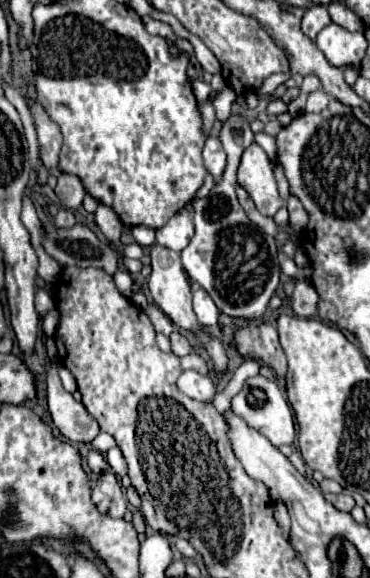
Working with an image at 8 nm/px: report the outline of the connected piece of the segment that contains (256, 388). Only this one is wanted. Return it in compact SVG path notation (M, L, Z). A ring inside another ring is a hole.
M260 374L248 378L242 386L242 390L232 398L232 410L236 416L240 416L248 426L258 430L262 436L266 436L274 446L292 444L296 430L294 430L294 418L288 408L286 398L282 396L278 384L274 380L268 380Z

